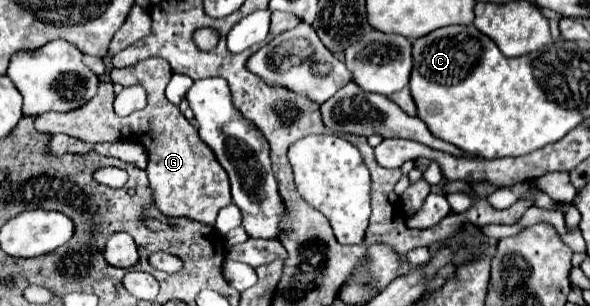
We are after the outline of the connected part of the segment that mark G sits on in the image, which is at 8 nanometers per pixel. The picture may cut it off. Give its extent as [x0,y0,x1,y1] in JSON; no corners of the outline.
[35,58,231,226]

